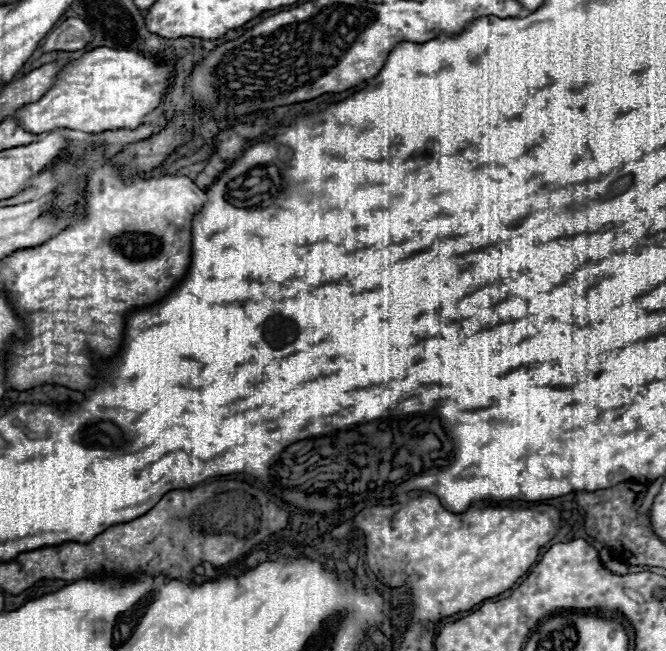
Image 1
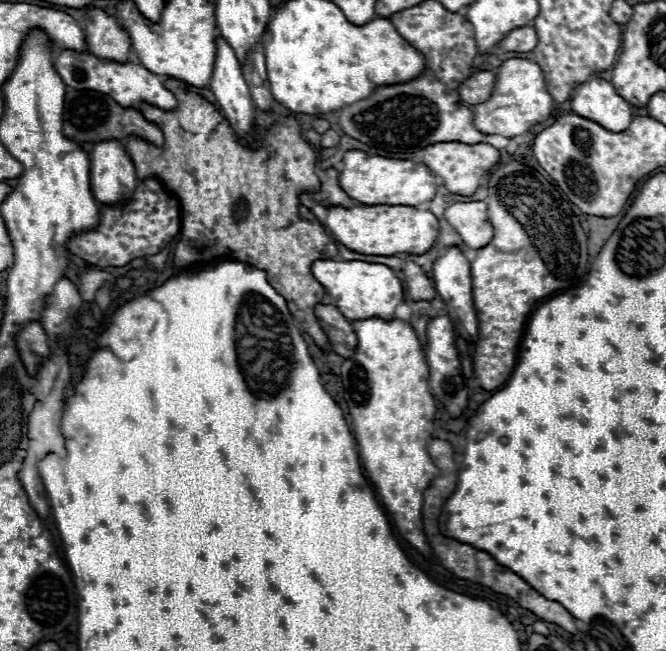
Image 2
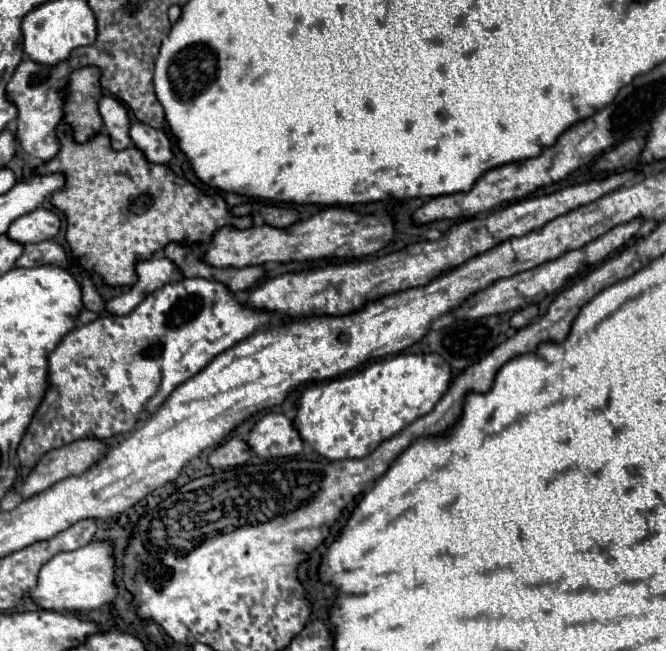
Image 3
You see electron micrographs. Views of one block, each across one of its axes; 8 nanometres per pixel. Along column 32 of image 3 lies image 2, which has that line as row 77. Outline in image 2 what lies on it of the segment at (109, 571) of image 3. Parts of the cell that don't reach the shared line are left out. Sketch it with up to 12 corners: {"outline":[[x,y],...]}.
{"outline":[[598,76],[578,84],[572,110],[606,130],[626,130],[630,104]]}

